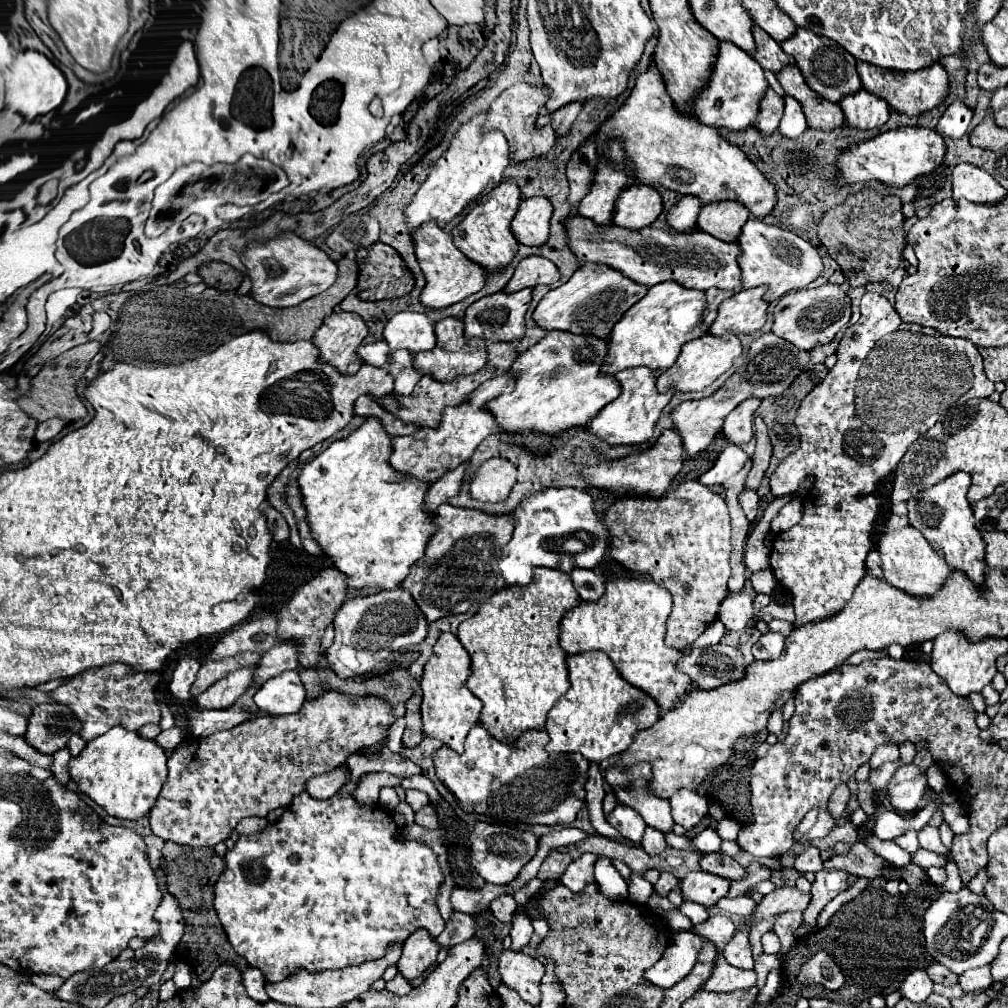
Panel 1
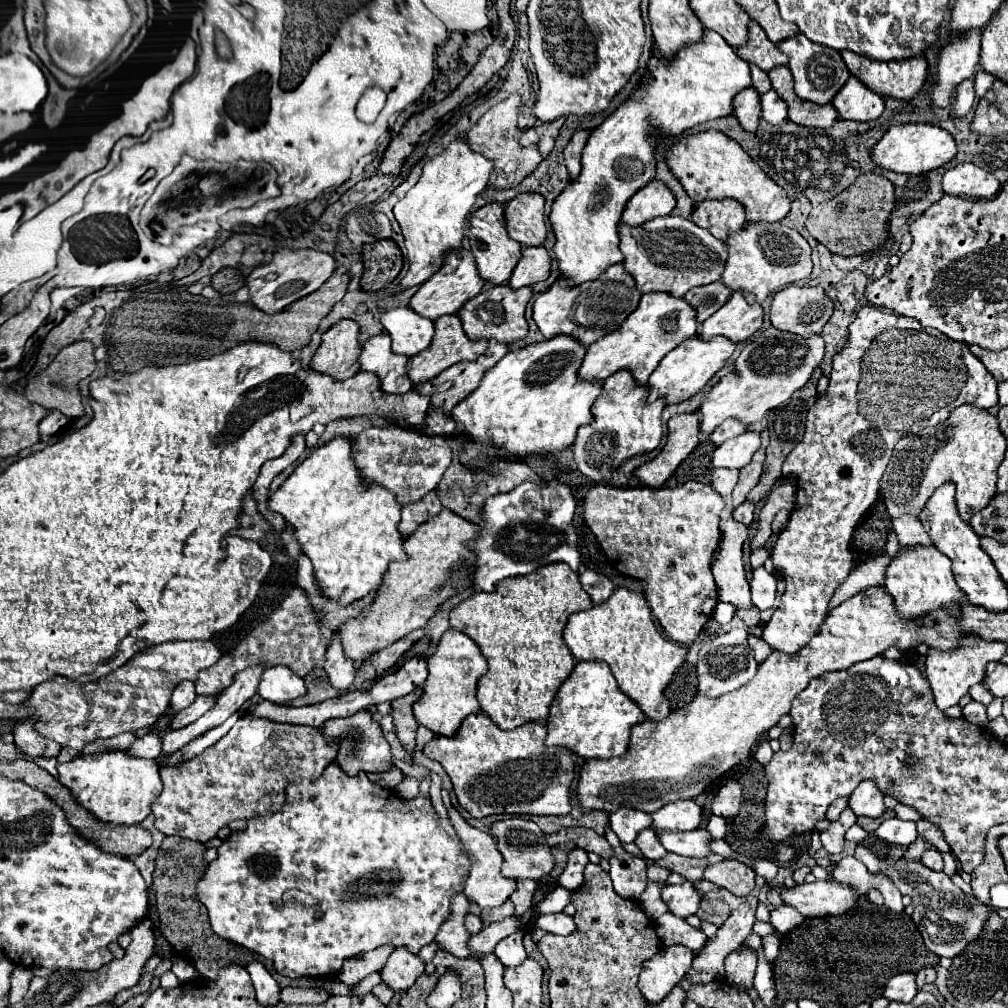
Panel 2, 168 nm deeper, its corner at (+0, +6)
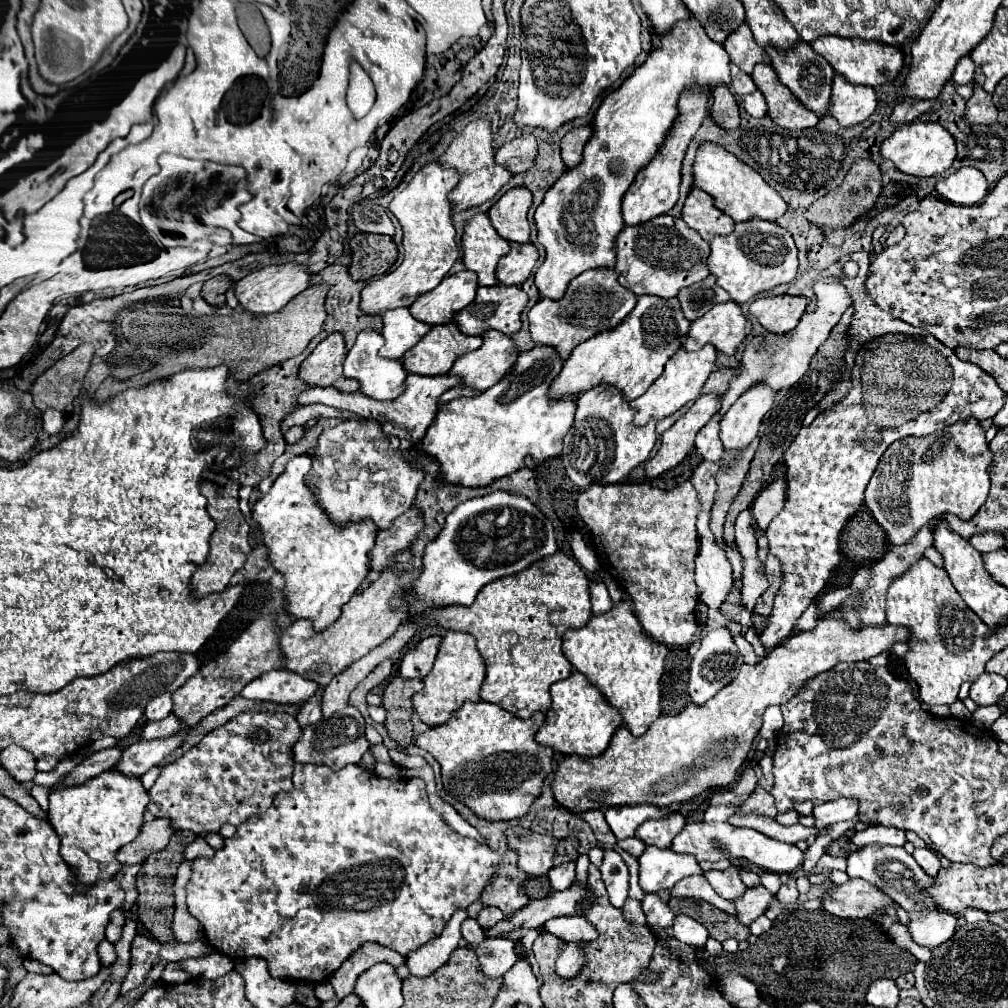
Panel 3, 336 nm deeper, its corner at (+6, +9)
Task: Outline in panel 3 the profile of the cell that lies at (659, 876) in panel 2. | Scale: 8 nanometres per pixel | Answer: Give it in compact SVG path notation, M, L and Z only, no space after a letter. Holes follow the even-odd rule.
M647 846L638 863L639 885L643 892L661 892L665 888L673 888L685 876L703 872L693 856L657 846Z

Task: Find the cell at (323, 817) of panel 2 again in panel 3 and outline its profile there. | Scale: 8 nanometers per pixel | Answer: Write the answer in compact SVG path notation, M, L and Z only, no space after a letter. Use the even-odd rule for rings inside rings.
M295 763L293 784L291 792L279 792L275 796L273 804L263 816L253 816L249 818L249 822L237 826L237 834L233 838L227 838L225 846L215 850L215 856L197 858L193 862L193 874L187 884L187 910L203 924L209 944L215 950L231 956L233 960L249 956L265 958L269 962L269 974L273 978L307 980L307 982L327 980L365 942L377 942L407 956L409 952L421 948L431 938L439 936L449 918L453 916L453 912L457 908L467 908L469 904L473 904L481 896L483 888L499 874L501 856L487 844L479 844L477 840L463 838L457 832L453 832L445 824L445 820L431 808L425 782L419 778L415 780L403 778L399 782L391 782L387 778L379 778L373 772L363 770L357 764L349 764L339 772L333 772L317 764Z

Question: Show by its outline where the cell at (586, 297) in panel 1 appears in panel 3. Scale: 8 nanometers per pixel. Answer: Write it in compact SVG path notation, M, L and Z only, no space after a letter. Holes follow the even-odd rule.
M613 268L587 270L569 284L561 300L539 298L539 302L527 312L531 338L535 344L553 346L565 360L577 344L615 328L635 308L635 300L637 296L617 282L617 272Z

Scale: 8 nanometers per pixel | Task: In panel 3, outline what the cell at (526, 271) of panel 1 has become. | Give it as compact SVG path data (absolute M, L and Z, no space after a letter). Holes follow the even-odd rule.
M509 242L509 246L511 246L511 252L505 254L497 264L497 280L507 286L509 284L521 286L531 276L539 260L539 252L531 242L527 244Z

